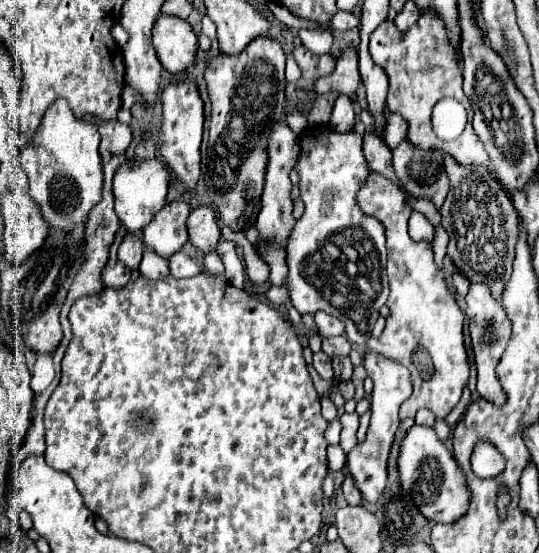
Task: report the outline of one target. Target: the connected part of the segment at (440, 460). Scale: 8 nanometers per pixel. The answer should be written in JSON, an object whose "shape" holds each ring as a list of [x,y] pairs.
{"shape":[[[413,426],[401,442],[399,458],[399,484],[411,494],[419,512],[433,522],[453,522],[459,520],[465,510],[469,510],[469,486],[465,486],[465,474],[461,472],[455,456],[437,438],[433,428]]]}

